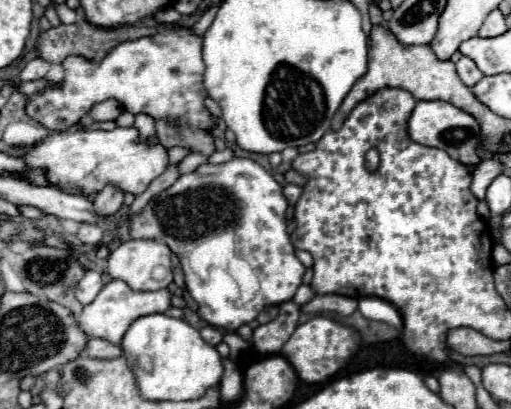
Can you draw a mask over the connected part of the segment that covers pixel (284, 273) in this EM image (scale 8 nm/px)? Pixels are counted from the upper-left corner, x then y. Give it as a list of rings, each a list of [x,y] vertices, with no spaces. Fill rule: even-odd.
[[[232,158],[216,166],[202,164],[190,174],[182,174],[168,190],[152,198],[142,214],[132,218],[130,234],[132,238],[166,242],[180,258],[186,290],[198,304],[198,316],[212,326],[236,332],[242,324],[250,324],[264,308],[292,300],[296,288],[302,284],[306,268],[296,258],[296,250],[290,242],[286,210],[288,200],[272,174],[250,158]],[[216,238],[224,244],[218,244]]]

